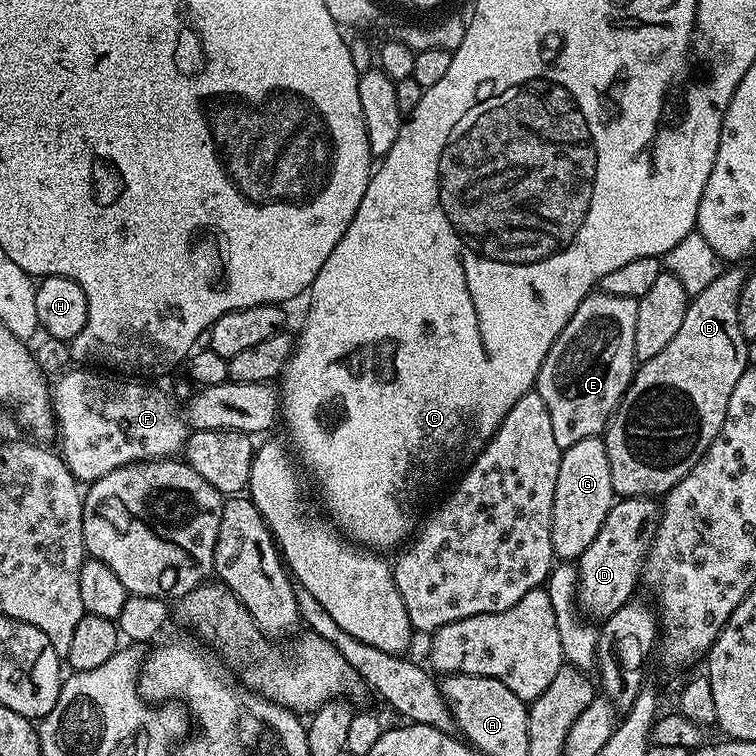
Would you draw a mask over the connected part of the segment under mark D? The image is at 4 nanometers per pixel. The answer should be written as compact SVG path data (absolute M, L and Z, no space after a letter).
M625 496L617 499L606 514L606 522L602 522L602 530L586 546L578 561L578 607L581 613L593 621L603 622L610 614L614 614L623 604L633 599L636 583L642 580L642 565L648 557L648 551L656 537L656 527L660 525L661 505L655 499L646 496Z

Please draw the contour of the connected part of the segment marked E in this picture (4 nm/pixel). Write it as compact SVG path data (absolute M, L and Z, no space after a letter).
M596 290L580 303L578 310L574 310L574 318L566 322L562 334L558 334L554 346L550 346L542 362L542 370L536 379L534 391L542 398L542 402L546 402L546 410L550 410L550 423L554 426L554 442L558 442L561 450L574 446L574 442L582 442L582 438L600 436L608 427L613 412L632 384L633 376L636 375L638 361L634 329L637 326L637 300Z

